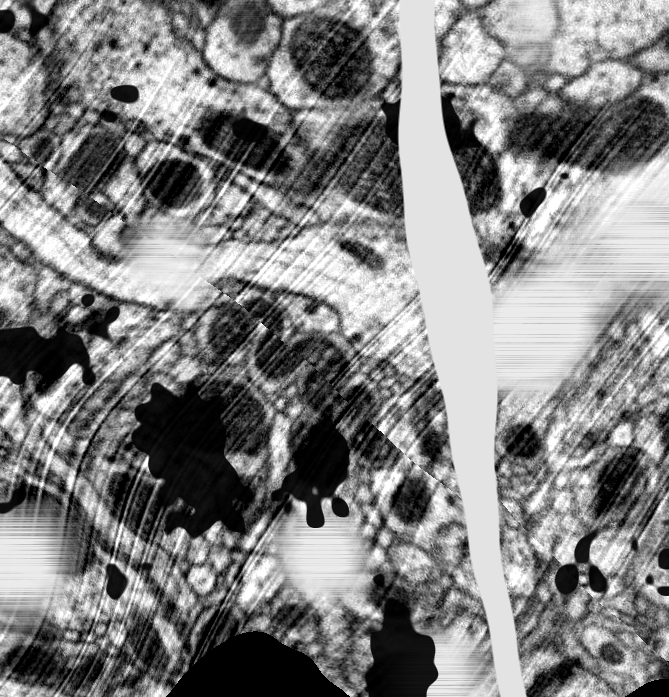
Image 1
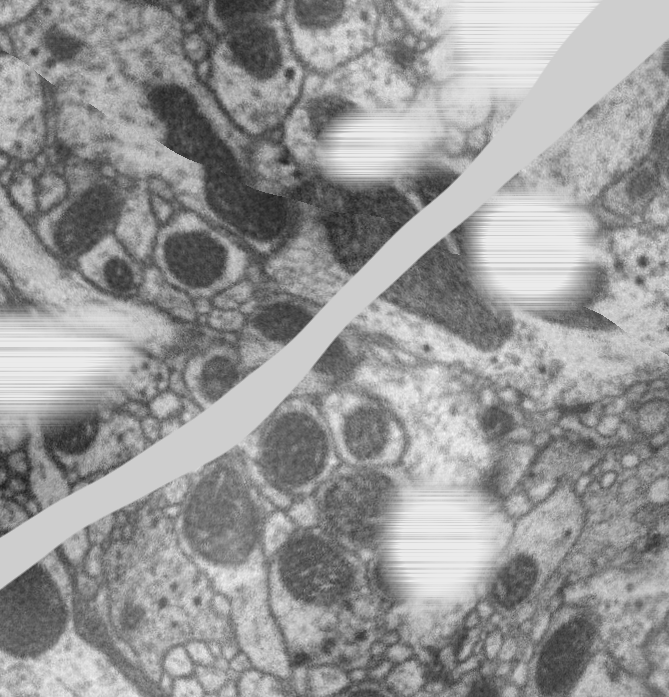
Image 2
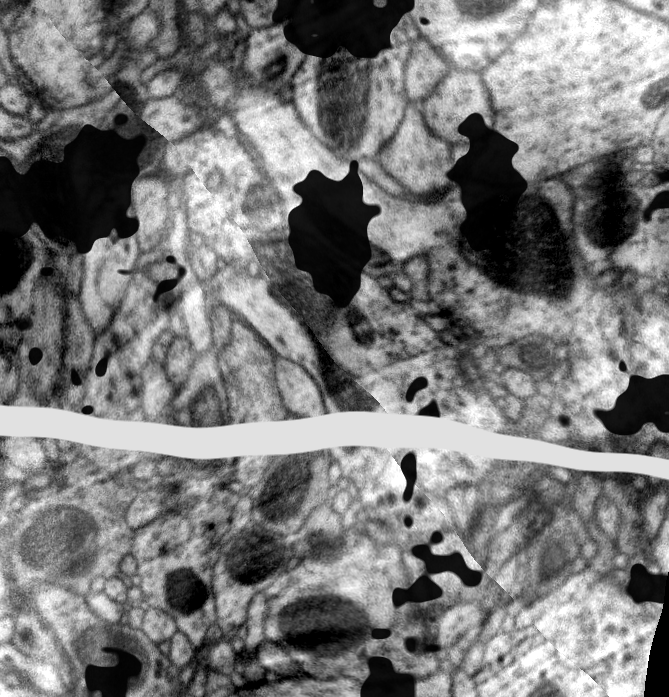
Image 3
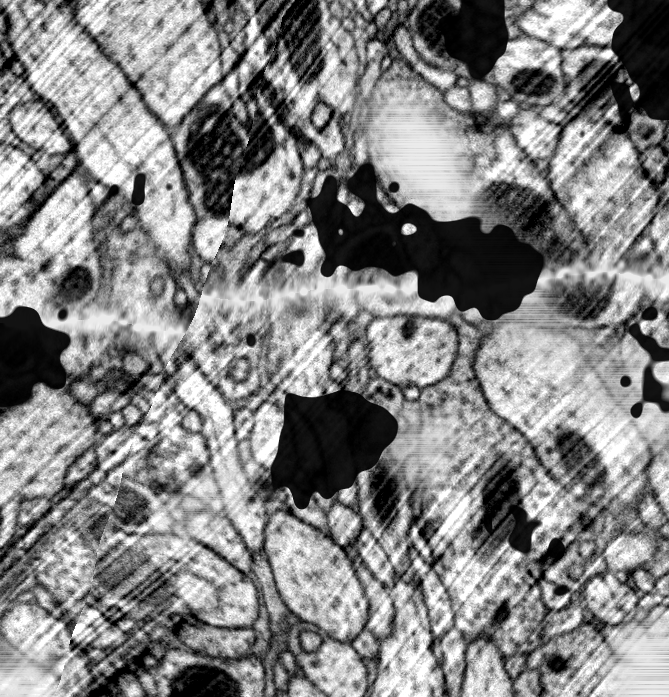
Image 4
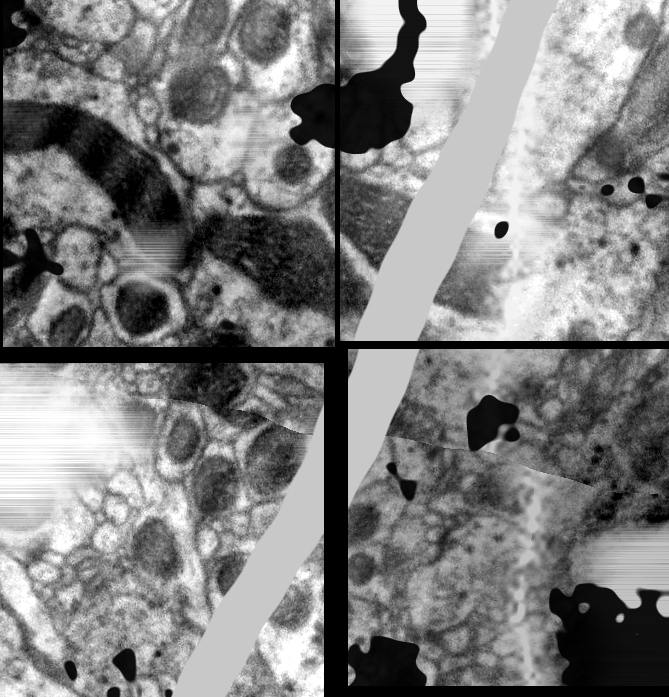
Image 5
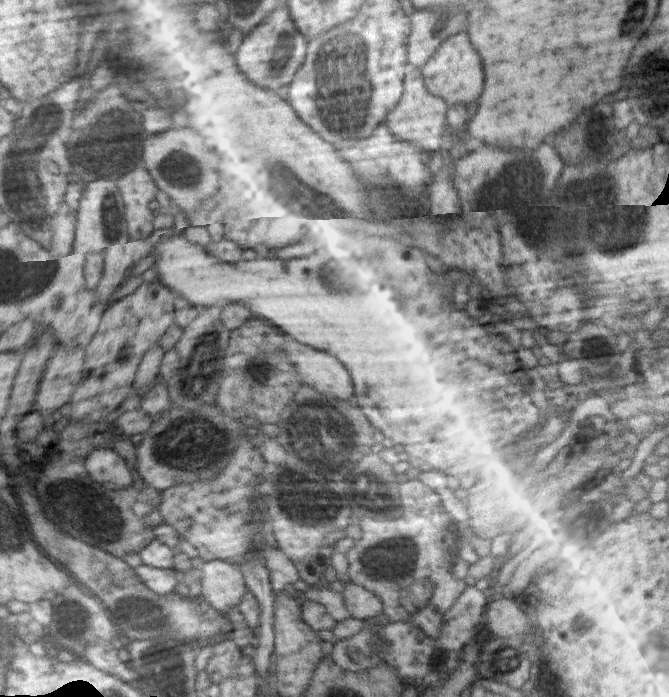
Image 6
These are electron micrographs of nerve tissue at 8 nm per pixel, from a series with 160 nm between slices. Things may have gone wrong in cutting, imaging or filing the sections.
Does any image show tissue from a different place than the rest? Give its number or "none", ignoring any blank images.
4

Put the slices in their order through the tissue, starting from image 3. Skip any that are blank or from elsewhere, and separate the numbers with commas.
3, 6, 1, 2, 5

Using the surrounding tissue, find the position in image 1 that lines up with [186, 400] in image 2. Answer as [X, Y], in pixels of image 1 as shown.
[190, 341]

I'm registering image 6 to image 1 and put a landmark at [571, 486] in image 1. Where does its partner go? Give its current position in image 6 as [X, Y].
[535, 559]

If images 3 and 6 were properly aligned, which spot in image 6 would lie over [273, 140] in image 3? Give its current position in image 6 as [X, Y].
[273, 156]

